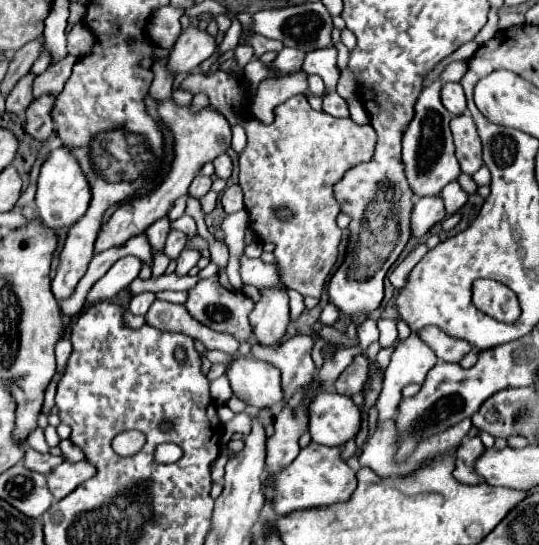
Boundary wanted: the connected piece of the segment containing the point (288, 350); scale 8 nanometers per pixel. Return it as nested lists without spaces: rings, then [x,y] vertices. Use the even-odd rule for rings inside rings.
[[[296,335],[278,347],[260,347],[252,337],[248,339],[248,343],[252,347],[254,357],[262,357],[264,361],[276,365],[282,371],[282,403],[286,403],[298,389],[306,387],[314,379],[316,365],[310,357],[314,347],[310,335]]]

